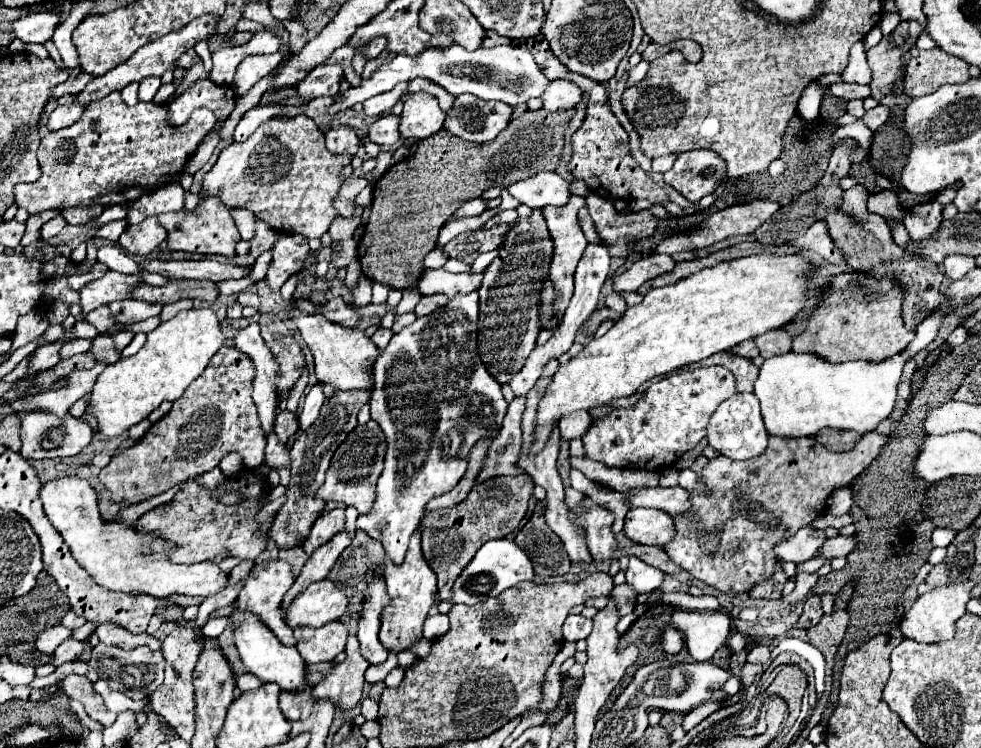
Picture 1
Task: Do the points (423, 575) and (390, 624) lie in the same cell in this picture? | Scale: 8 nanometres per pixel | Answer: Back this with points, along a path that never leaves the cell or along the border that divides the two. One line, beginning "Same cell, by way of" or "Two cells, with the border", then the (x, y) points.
Same cell, by way of (425, 584)

